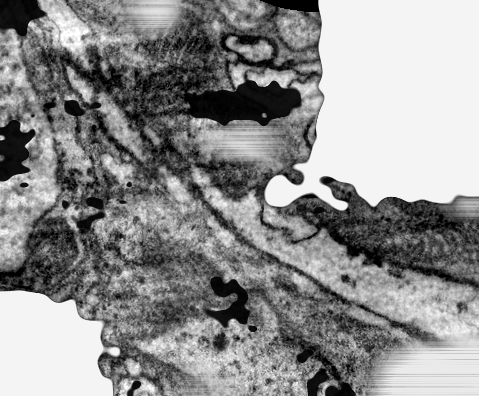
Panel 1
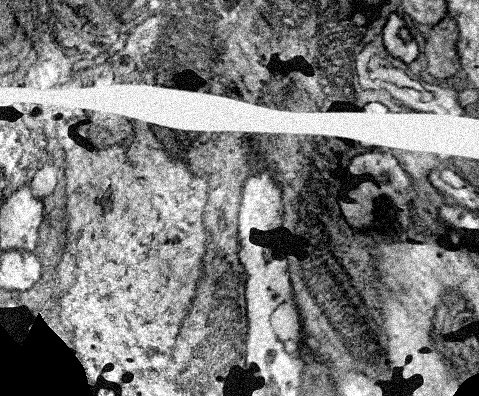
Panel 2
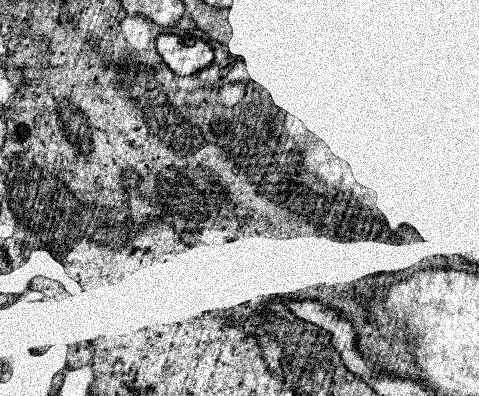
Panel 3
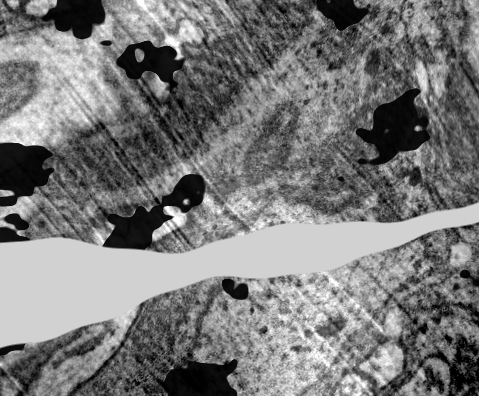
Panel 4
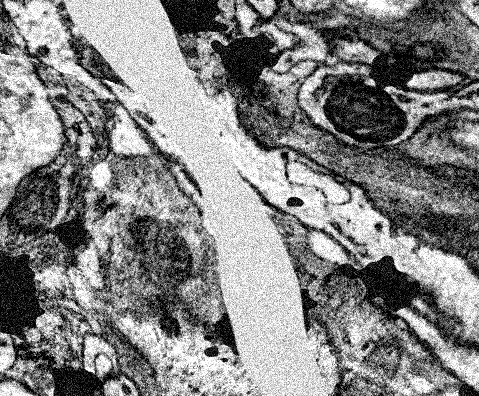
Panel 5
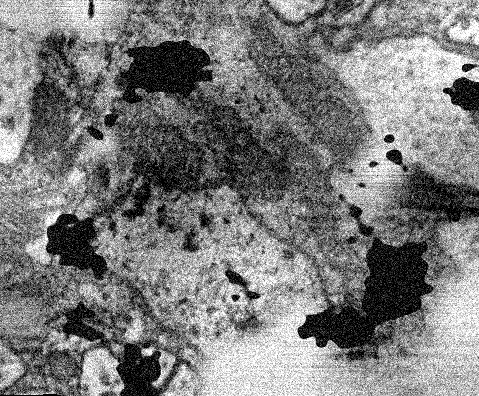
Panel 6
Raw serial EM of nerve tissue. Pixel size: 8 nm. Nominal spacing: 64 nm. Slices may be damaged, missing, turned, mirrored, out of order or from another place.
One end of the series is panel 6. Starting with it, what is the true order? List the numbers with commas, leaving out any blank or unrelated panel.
6, 3, 4, 2, 1, 5

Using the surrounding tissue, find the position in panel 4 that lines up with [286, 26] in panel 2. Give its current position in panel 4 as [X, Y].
[323, 57]

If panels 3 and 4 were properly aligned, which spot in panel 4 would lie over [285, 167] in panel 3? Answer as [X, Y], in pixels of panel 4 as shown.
[160, 105]

